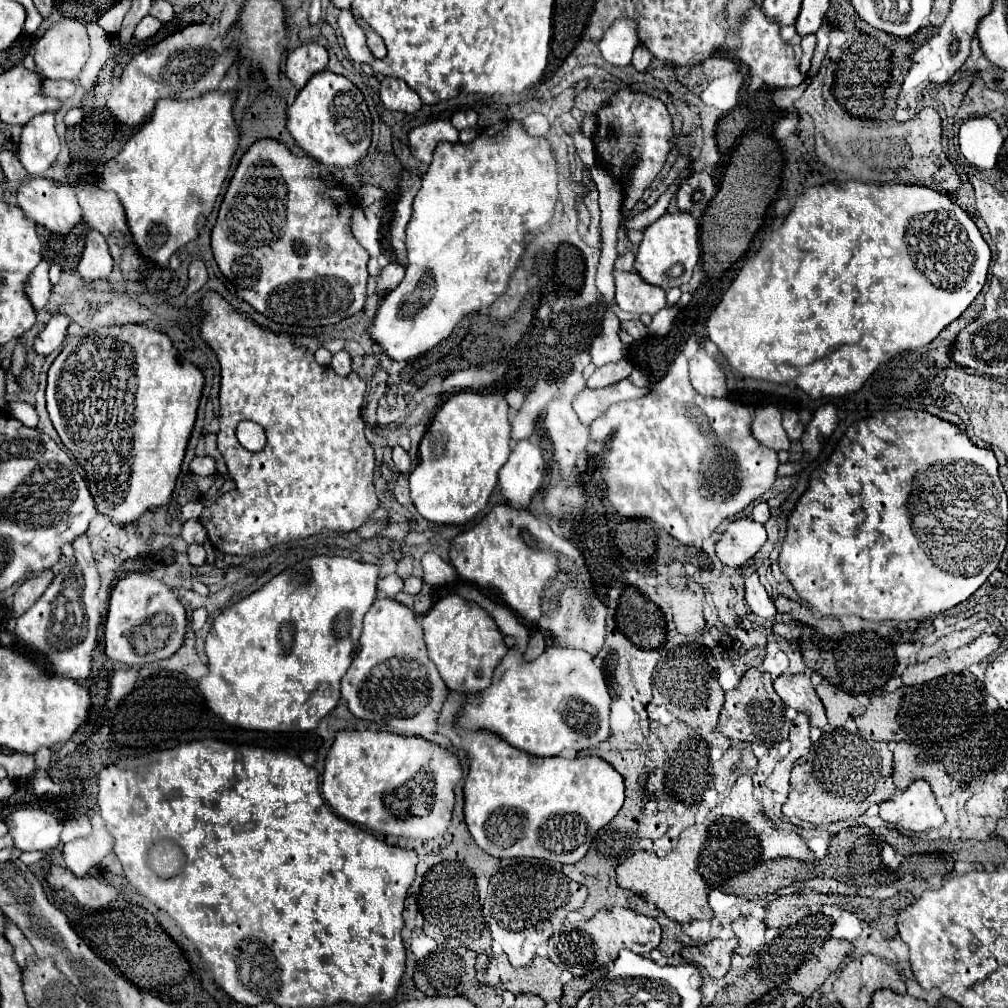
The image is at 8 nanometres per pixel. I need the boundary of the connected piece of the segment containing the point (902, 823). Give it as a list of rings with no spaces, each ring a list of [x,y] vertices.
[[[917,780],[907,790],[897,792],[893,800],[881,802],[879,814],[885,822],[911,832],[939,828],[945,822],[929,784],[923,780]]]

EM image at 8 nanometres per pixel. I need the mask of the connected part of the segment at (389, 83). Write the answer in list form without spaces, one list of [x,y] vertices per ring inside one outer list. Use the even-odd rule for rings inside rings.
[[[381,78],[381,92],[379,94],[381,94],[383,106],[393,112],[415,114],[423,106],[417,92],[413,92],[399,78]]]

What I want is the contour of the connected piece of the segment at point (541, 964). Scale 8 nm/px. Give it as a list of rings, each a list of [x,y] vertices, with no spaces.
[[[499,954],[491,960],[485,972],[485,982],[493,988],[511,990],[513,994],[531,992],[535,996],[541,996],[545,1002],[553,1002],[563,994],[559,974],[559,968],[549,958],[535,956],[531,964],[513,968],[509,958],[505,954]]]

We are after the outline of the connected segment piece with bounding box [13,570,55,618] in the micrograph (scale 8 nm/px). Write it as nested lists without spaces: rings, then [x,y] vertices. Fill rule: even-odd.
[[[47,570],[47,572],[39,574],[39,576],[33,576],[33,578],[25,580],[25,582],[17,588],[17,592],[15,592],[15,602],[13,602],[13,618],[19,618],[21,614],[25,614],[25,612],[43,596],[43,592],[45,592],[47,586],[51,584],[53,576],[55,576],[55,574],[53,574],[51,570]]]

